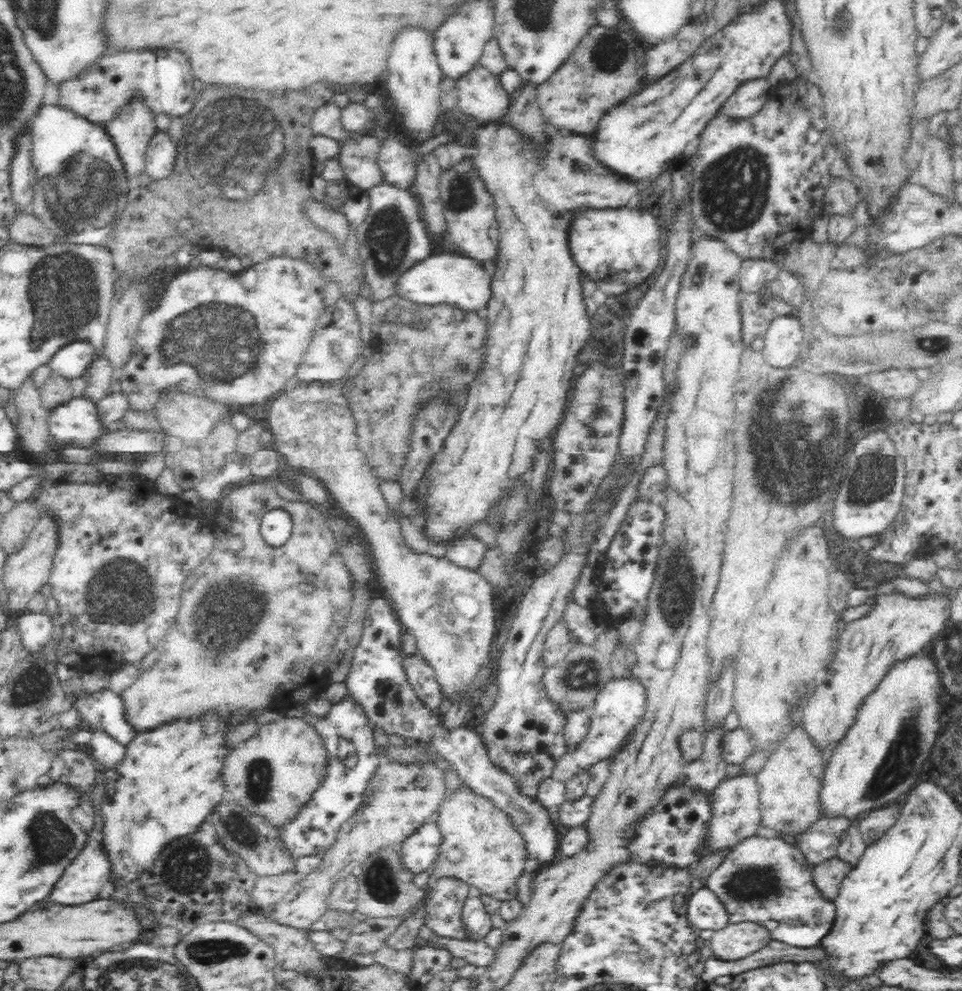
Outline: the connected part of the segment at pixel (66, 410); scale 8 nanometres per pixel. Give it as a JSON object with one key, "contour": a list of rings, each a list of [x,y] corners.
{"contour":[[[84,396],[50,409],[47,421],[54,445],[93,445],[102,433],[109,431],[98,420],[95,403]]]}

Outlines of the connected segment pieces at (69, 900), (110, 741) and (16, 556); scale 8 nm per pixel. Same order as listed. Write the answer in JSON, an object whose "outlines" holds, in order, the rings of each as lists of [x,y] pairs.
{"outlines":[[[[96,832],[88,834],[84,848],[80,849],[77,858],[74,858],[74,862],[66,867],[64,874],[56,882],[56,890],[52,890],[52,894],[50,894],[50,898],[54,902],[64,906],[74,906],[74,904],[92,902],[105,894],[107,887],[109,887],[108,884],[112,881],[112,866],[106,851],[102,848],[103,843],[98,842],[94,836],[96,836]]],[[[93,729],[86,750],[95,760],[101,774],[109,777],[112,769],[126,758],[127,745],[111,737],[106,731]]],[[[45,513],[40,516],[38,524],[34,526],[24,546],[10,552],[5,559],[4,571],[2,572],[2,589],[4,608],[7,612],[14,610],[30,610],[35,602],[32,596],[49,583],[52,559],[57,549],[57,524]]]]}

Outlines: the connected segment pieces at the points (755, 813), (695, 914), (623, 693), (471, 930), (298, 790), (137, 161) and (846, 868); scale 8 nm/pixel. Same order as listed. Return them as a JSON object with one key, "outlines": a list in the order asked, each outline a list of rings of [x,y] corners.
{"outlines":[[[[754,767],[738,776],[726,778],[711,794],[711,817],[705,826],[705,838],[697,850],[697,857],[702,859],[714,852],[722,852],[726,848],[735,847],[746,838],[762,833],[761,814],[759,811],[759,789],[755,783]]],[[[708,887],[692,892],[686,902],[686,913],[687,919],[705,935],[728,923],[723,904]]],[[[612,677],[589,707],[591,722],[586,736],[578,744],[568,746],[568,750],[556,761],[552,767],[552,780],[566,786],[574,776],[582,774],[582,770],[590,770],[594,764],[612,759],[623,748],[631,730],[643,722],[646,699],[645,688],[636,677]]],[[[469,891],[463,898],[460,906],[460,917],[466,927],[466,933],[472,941],[480,941],[495,923],[494,917],[486,912],[484,902],[478,897],[478,893]]],[[[279,713],[275,721],[260,725],[254,736],[234,747],[221,773],[228,798],[258,815],[293,819],[323,777],[326,761],[326,749],[315,728],[303,719]]],[[[142,98],[134,99],[112,123],[106,124],[105,131],[116,147],[130,185],[145,174],[148,144],[159,128],[161,125],[144,106]]],[[[837,857],[813,867],[813,883],[822,898],[833,901],[838,896],[844,877],[852,870],[848,863]]]]}

